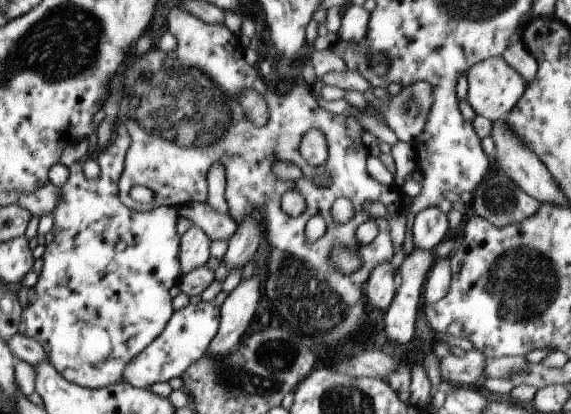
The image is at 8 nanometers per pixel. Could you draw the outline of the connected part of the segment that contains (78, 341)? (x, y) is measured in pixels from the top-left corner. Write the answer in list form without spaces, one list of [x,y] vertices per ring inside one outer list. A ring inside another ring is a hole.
[[[119,120],[114,123],[116,138],[109,143],[104,151],[101,151],[96,158],[99,165],[100,175],[95,181],[87,180],[81,171],[82,160],[73,162],[69,167],[68,176],[65,183],[60,189],[59,203],[52,209],[51,215],[53,225],[51,233],[52,241],[44,247],[44,252],[40,257],[42,259],[42,268],[38,274],[35,285],[29,291],[28,303],[25,309],[20,311],[18,323],[18,332],[25,337],[34,339],[45,350],[48,357],[48,363],[51,364],[57,373],[69,383],[81,386],[82,388],[100,388],[111,385],[122,379],[123,366],[134,356],[137,355],[144,347],[147,347],[151,341],[163,331],[165,324],[169,321],[173,313],[171,308],[171,298],[169,289],[179,281],[180,271],[178,268],[178,245],[180,237],[175,231],[175,224],[178,213],[174,207],[157,206],[146,212],[134,212],[125,207],[118,198],[117,184],[124,166],[124,155],[129,147],[130,135],[126,125]]]

